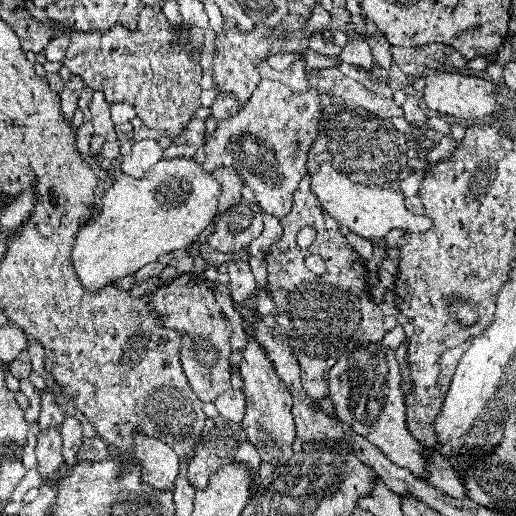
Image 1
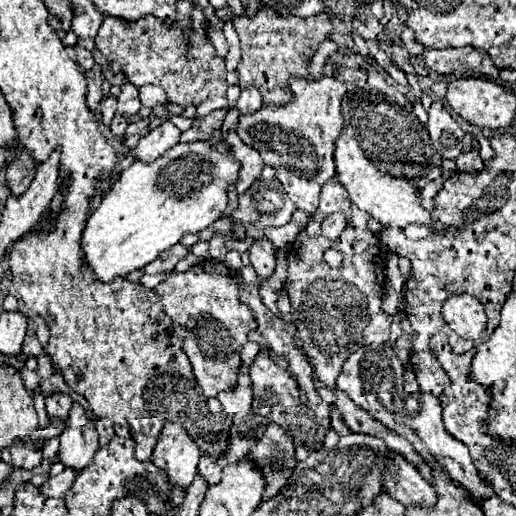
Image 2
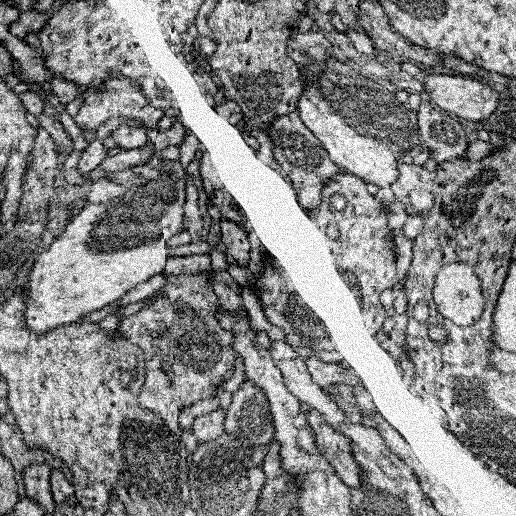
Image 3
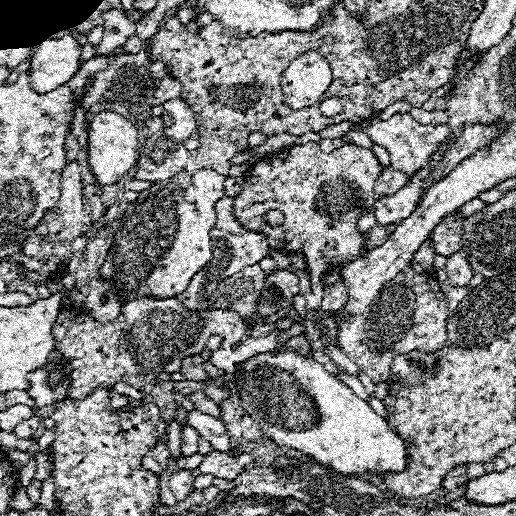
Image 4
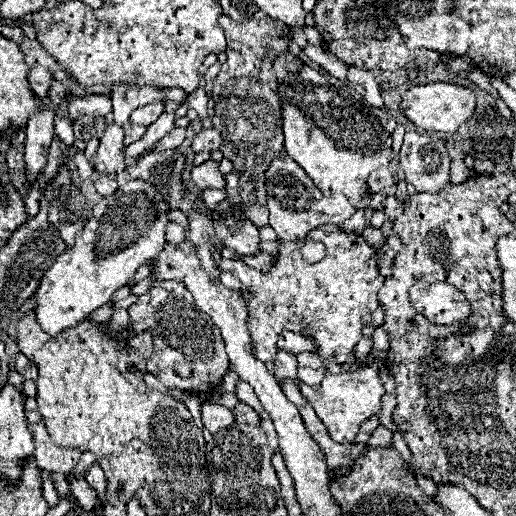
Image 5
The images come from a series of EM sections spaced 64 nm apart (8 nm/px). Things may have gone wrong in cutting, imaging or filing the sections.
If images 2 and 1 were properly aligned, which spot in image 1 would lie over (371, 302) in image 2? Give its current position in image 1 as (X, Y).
(360, 301)

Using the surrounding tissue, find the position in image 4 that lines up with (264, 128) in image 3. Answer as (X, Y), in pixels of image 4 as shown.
(195, 326)

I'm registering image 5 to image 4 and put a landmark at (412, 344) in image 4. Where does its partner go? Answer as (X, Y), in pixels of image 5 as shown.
(162, 349)

